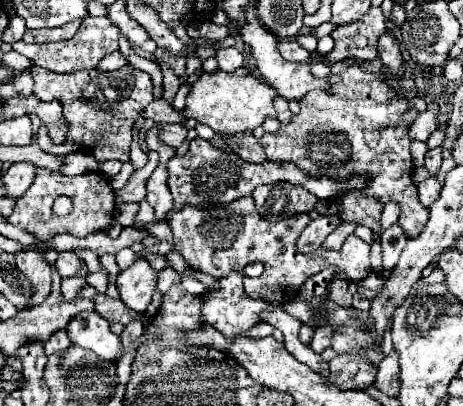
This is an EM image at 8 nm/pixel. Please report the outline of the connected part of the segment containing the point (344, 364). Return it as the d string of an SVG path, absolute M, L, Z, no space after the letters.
M354 353L336 355L330 361L330 375L328 381L332 381L338 387L368 387L374 383L378 369L374 365L368 365L364 357Z

